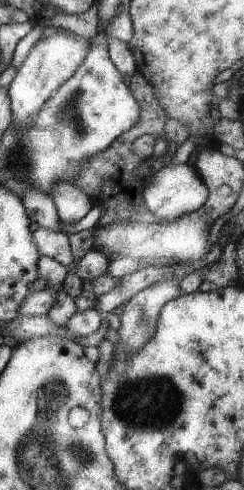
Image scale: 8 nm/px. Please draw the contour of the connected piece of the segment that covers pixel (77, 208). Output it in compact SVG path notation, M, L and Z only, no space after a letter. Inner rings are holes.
M62 179L54 181L50 191L52 202L56 207L56 214L62 222L76 222L93 205L93 201L80 189Z

